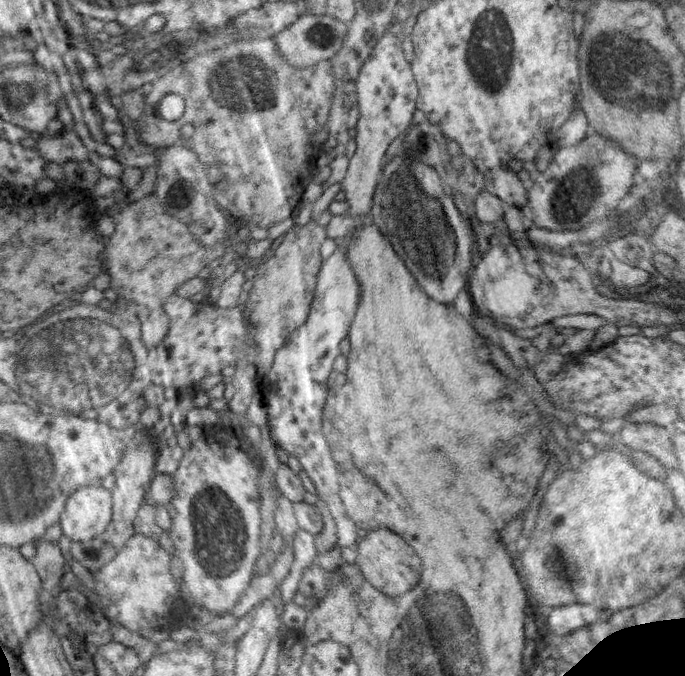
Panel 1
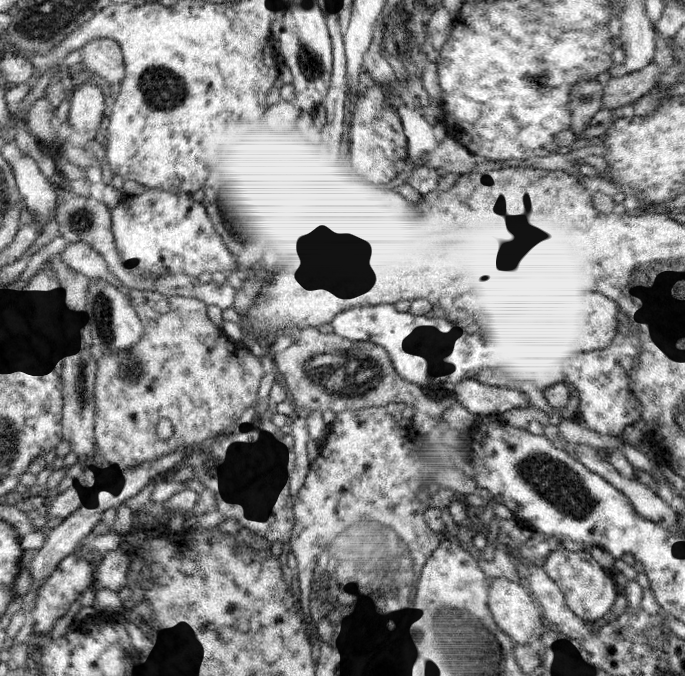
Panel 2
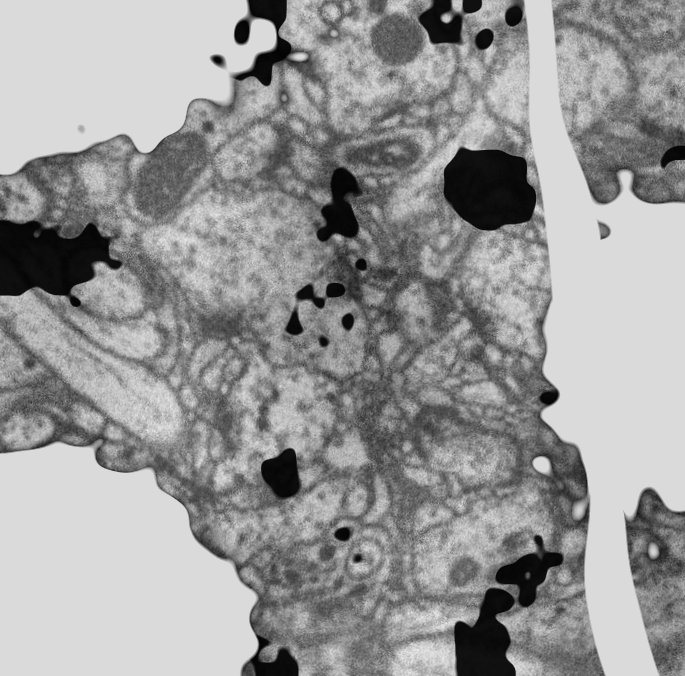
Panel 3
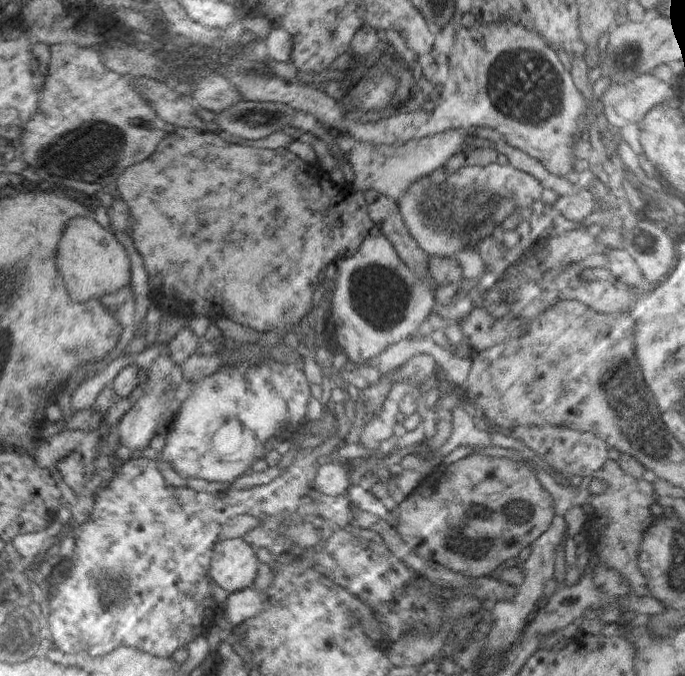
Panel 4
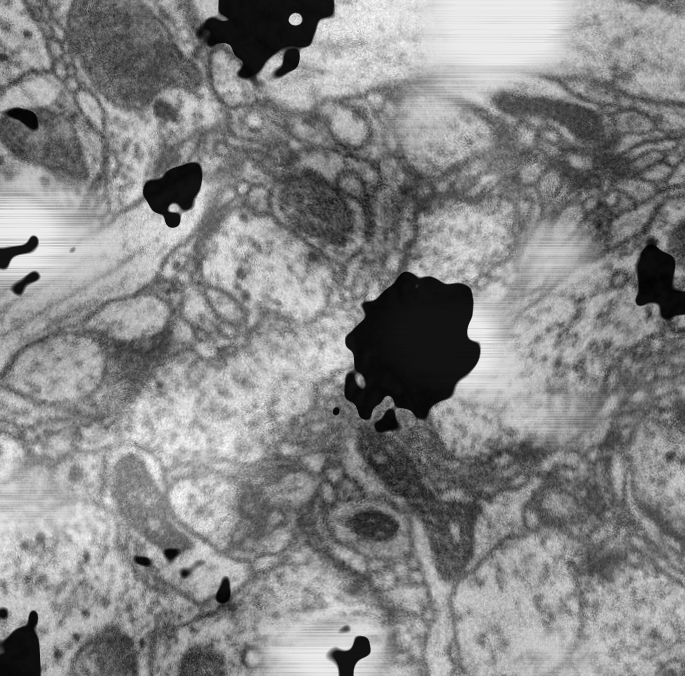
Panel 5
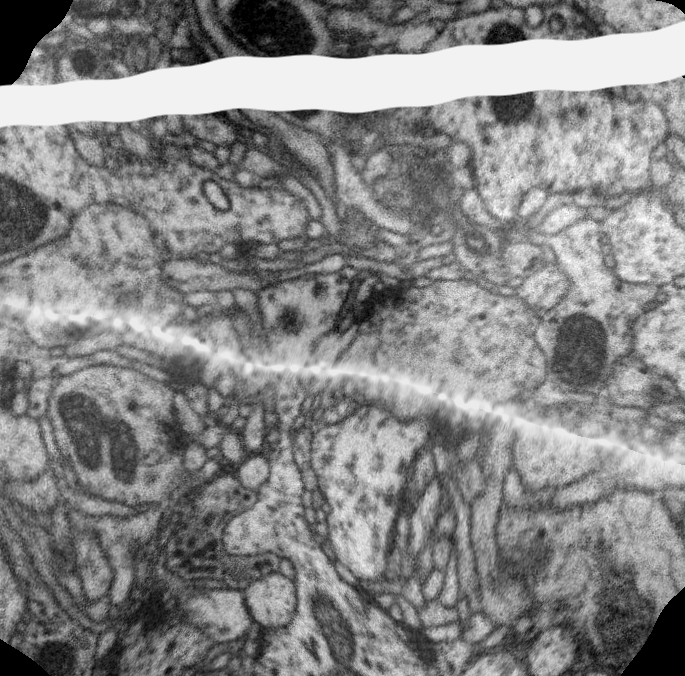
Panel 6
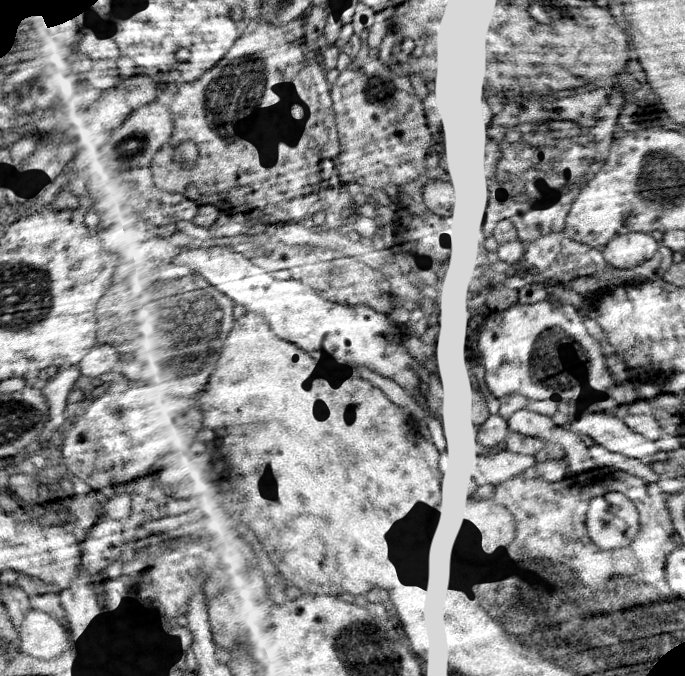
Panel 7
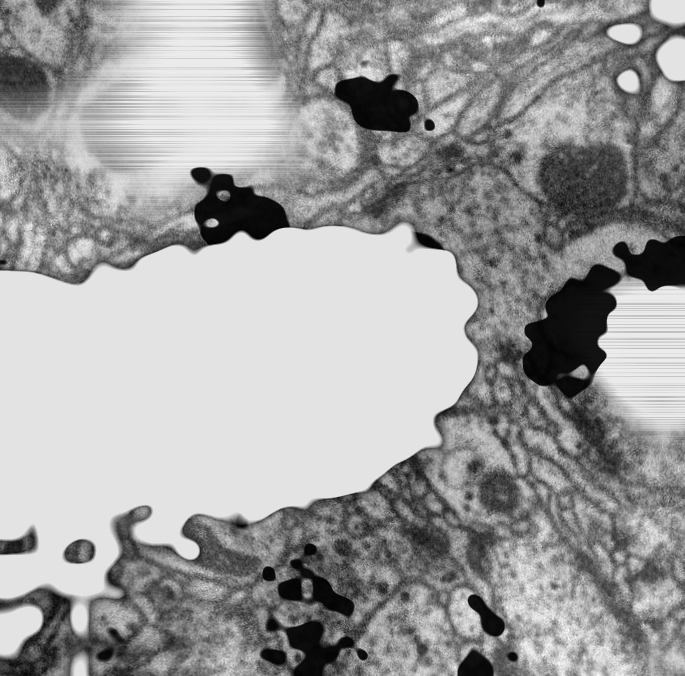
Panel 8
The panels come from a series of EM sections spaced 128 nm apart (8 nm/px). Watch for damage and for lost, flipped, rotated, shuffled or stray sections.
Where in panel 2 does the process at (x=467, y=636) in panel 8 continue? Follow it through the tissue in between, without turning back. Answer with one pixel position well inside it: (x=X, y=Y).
(x=514, y=609)

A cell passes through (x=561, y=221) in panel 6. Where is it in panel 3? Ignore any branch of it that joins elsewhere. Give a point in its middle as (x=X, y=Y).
(x=295, y=101)

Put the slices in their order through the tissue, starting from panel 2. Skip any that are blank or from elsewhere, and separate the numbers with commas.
2, 1, 7, 8, 4, 6, 3, 5

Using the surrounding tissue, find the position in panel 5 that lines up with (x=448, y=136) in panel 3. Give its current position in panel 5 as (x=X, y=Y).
(x=415, y=547)

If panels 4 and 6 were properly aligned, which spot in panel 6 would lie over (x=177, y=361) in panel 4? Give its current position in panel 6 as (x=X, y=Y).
(x=418, y=500)

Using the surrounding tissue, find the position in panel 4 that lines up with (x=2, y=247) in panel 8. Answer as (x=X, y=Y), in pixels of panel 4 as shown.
(x=677, y=199)

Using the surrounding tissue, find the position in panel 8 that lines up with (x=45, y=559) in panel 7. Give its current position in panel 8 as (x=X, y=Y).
(x=353, y=7)

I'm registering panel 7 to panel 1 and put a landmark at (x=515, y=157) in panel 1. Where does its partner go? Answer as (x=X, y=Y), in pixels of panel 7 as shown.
(x=41, y=363)

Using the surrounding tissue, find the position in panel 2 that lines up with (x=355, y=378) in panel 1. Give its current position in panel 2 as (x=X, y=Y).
(x=432, y=294)

